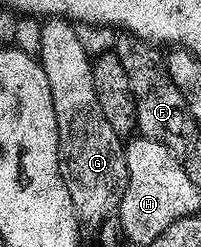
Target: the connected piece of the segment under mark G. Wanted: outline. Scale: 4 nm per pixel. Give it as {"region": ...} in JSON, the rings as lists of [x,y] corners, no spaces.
{"region":[[[49,19],[42,24],[39,60],[43,71],[47,71],[47,83],[51,83],[51,99],[55,103],[55,123],[59,135],[57,154],[63,183],[67,183],[67,195],[71,195],[77,220],[82,226],[101,226],[105,218],[114,216],[121,208],[129,168],[123,139],[115,127],[107,123],[107,115],[103,115],[103,107],[99,107],[93,61],[83,43],[79,43],[74,22]]]}

